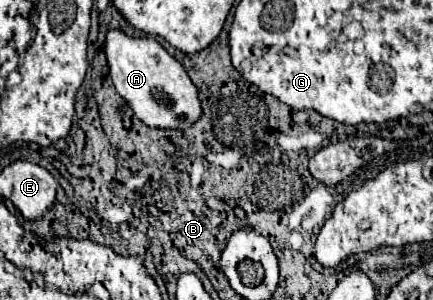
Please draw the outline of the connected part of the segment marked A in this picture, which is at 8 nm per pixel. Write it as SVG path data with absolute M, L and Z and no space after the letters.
M108 31L104 47L110 77L116 91L128 101L134 115L148 127L156 129L188 129L202 117L202 101L196 85L184 67L170 57L154 39L132 39L122 31Z

